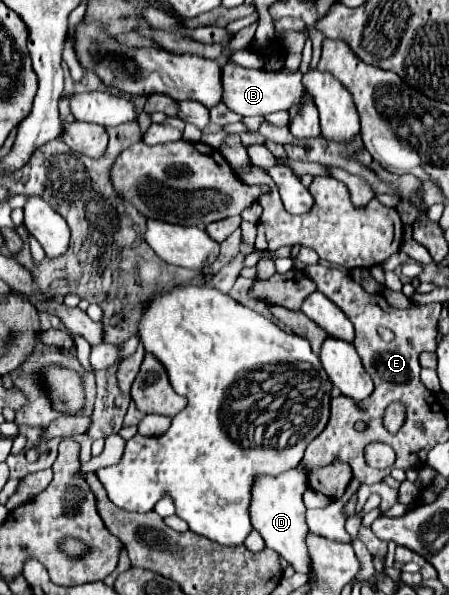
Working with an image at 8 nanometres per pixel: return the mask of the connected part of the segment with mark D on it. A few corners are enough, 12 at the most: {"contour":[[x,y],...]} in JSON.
{"contour":[[261,476],[249,516],[265,546],[309,576],[307,480]]}

